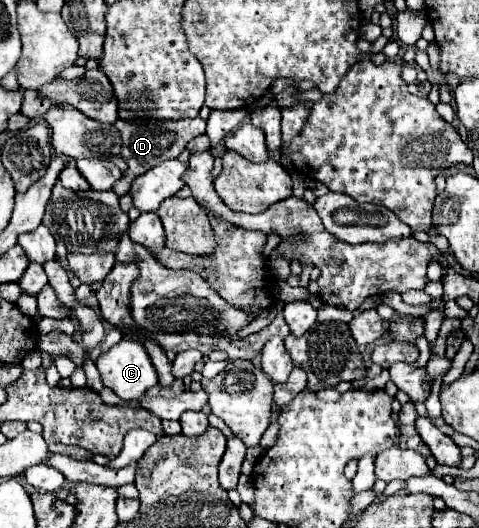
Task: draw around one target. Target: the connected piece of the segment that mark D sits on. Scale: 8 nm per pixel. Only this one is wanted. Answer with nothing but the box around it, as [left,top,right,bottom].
[112,116,206,196]

